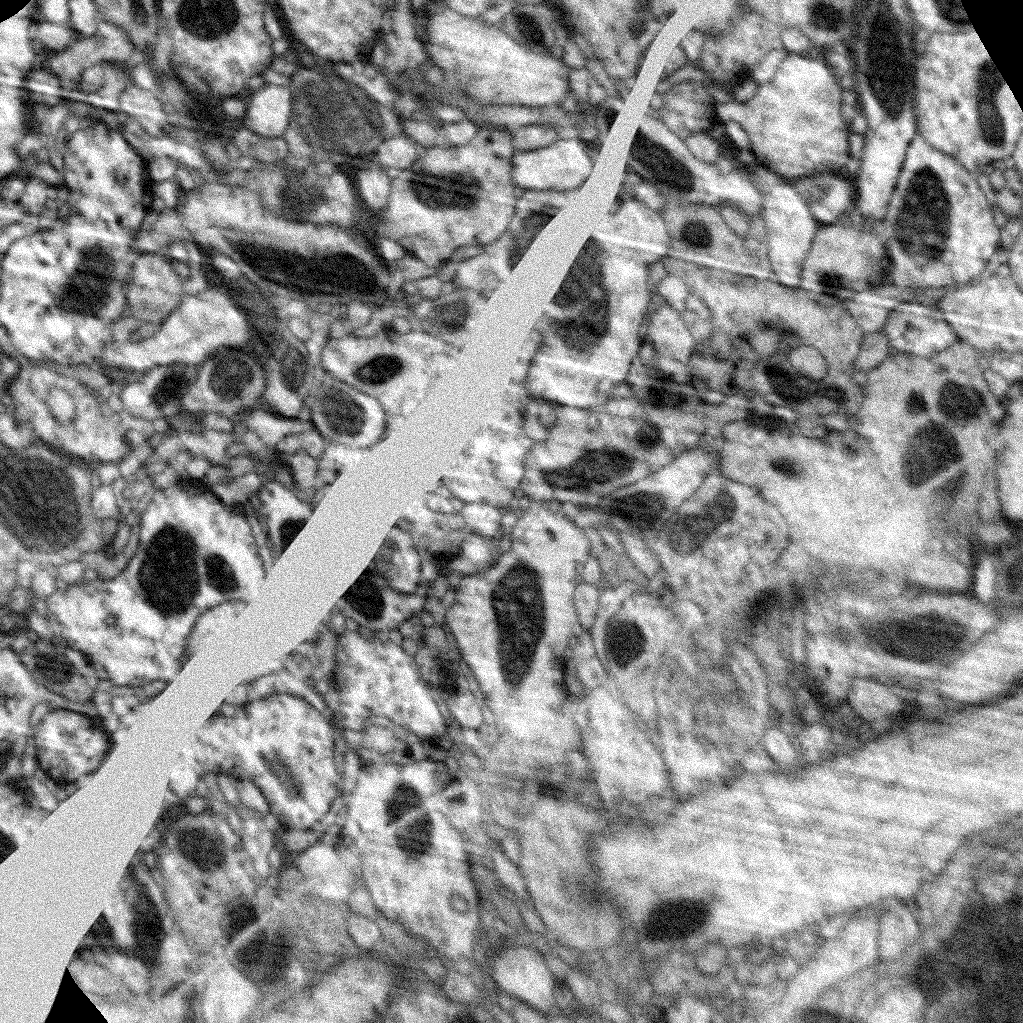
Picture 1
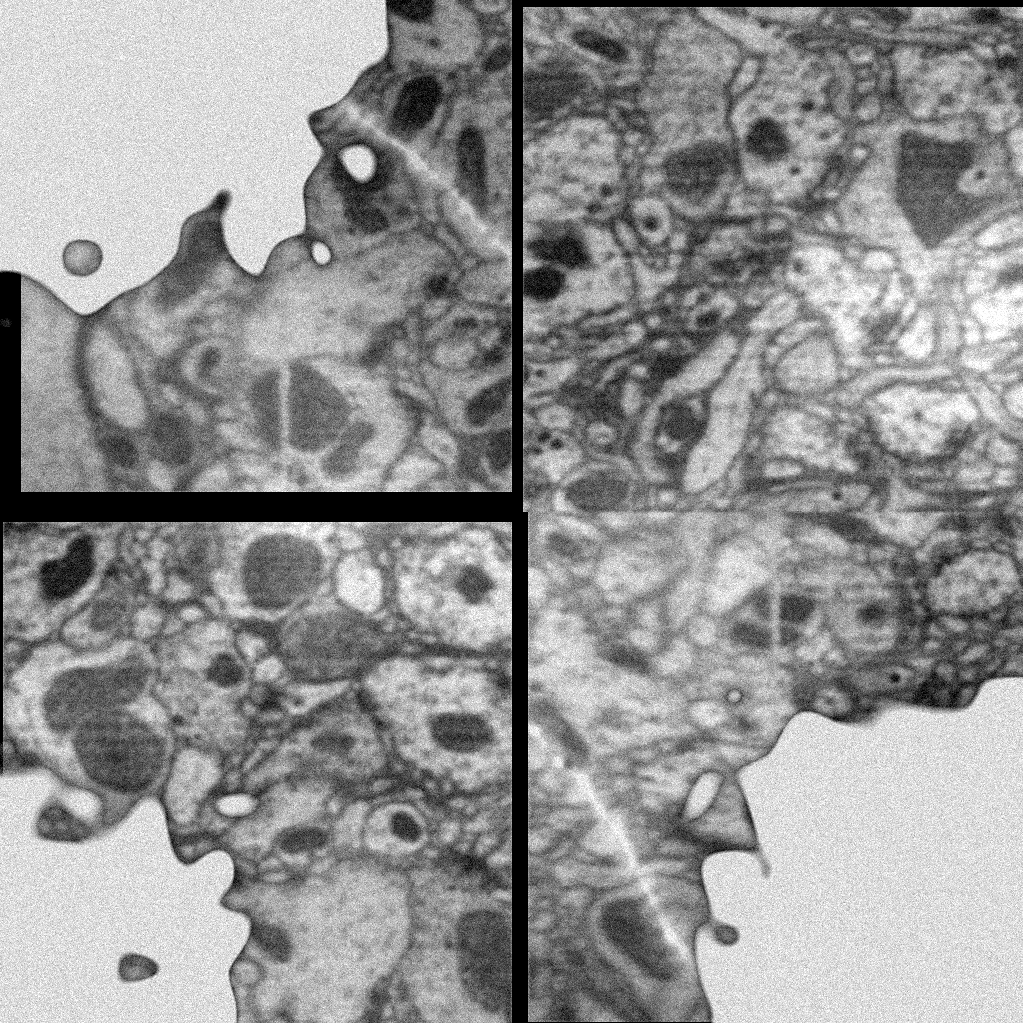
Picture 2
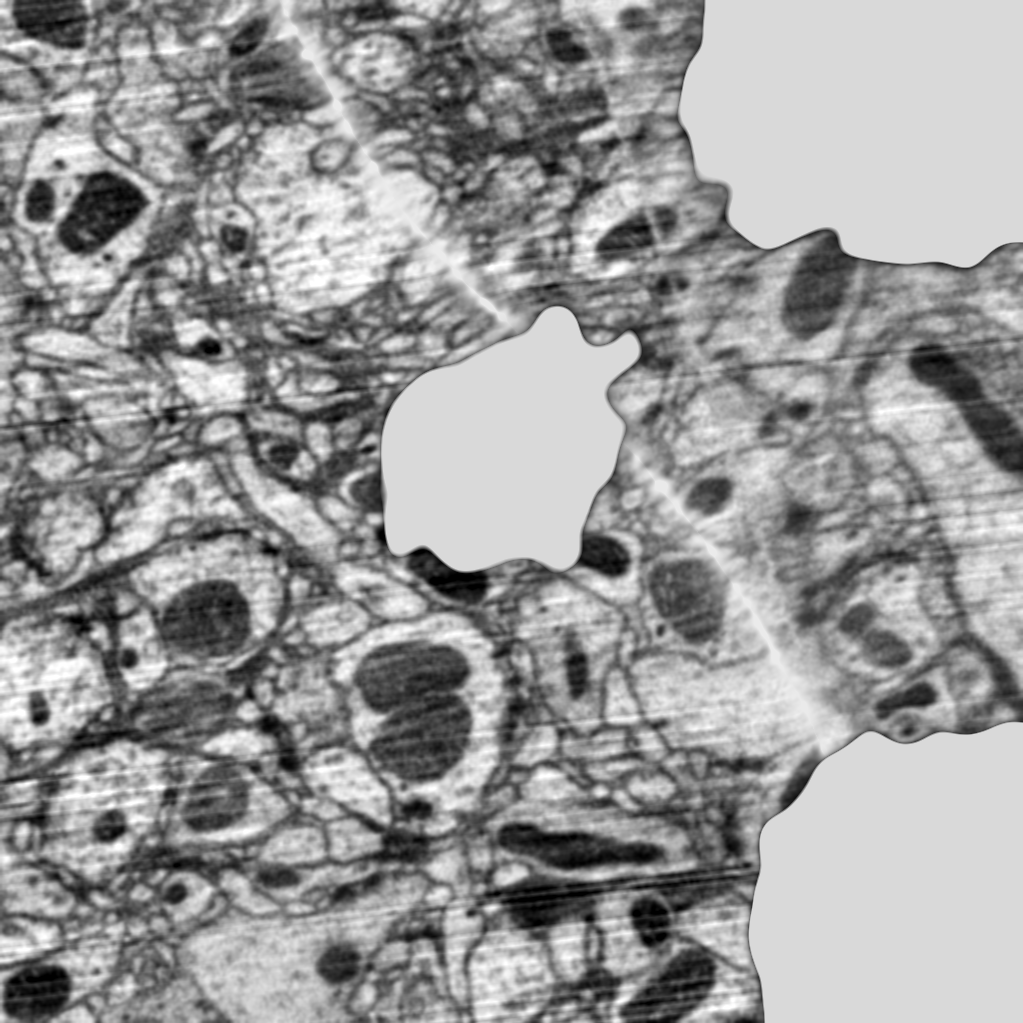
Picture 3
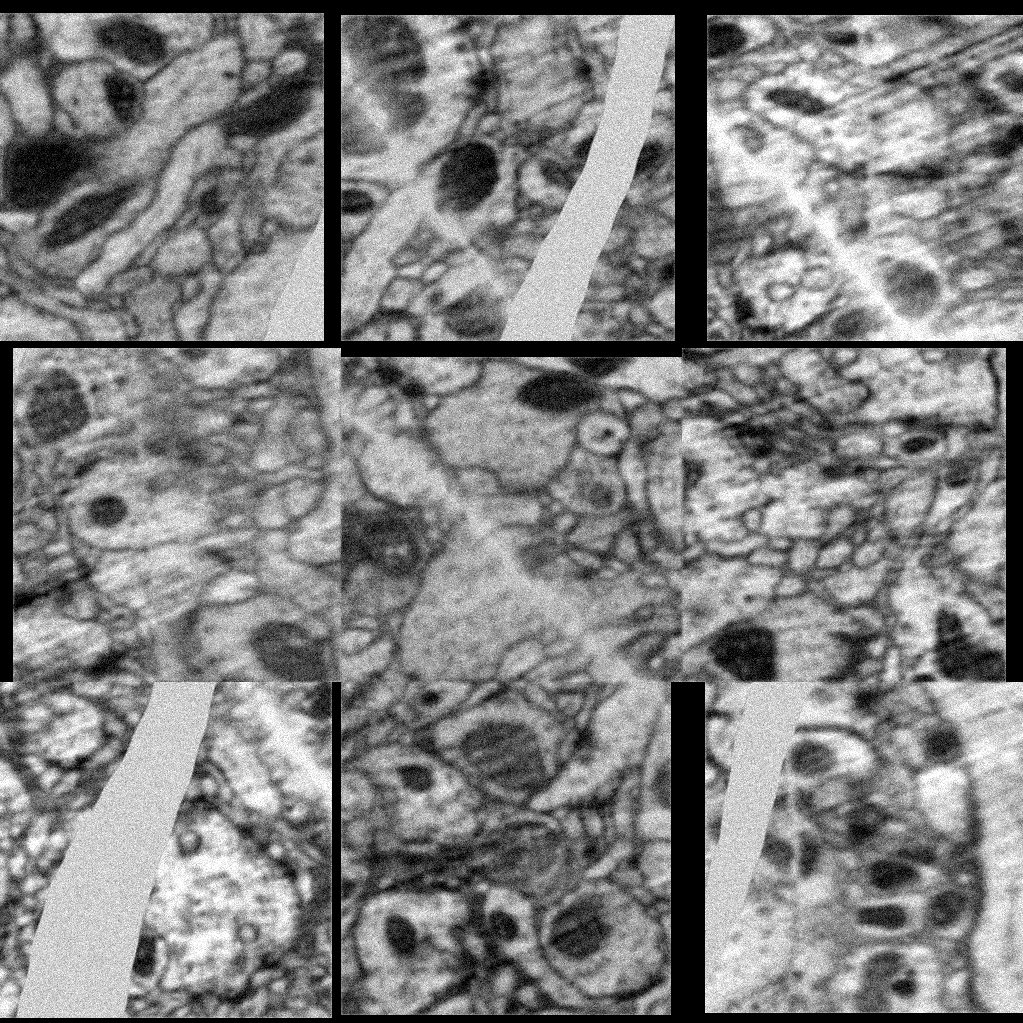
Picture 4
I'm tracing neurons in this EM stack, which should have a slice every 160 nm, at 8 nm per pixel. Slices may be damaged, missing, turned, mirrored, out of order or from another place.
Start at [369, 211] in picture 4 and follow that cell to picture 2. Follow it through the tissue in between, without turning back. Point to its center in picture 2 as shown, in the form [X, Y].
[149, 620]

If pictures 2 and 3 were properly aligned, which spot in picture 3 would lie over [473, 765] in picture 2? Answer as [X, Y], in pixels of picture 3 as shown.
[94, 869]

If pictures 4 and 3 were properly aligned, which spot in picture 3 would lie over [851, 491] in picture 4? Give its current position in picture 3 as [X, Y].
[49, 431]

